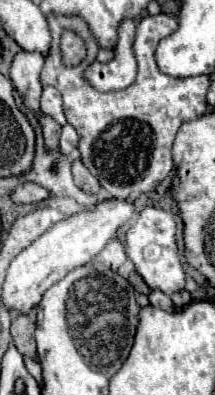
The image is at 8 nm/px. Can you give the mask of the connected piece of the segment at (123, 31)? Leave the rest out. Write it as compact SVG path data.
M123 18L117 28L117 36L119 38L115 48L115 58L107 63L96 60L85 72L85 78L97 90L121 90L135 80L137 64L131 50L133 36L135 36L135 22L131 18Z

